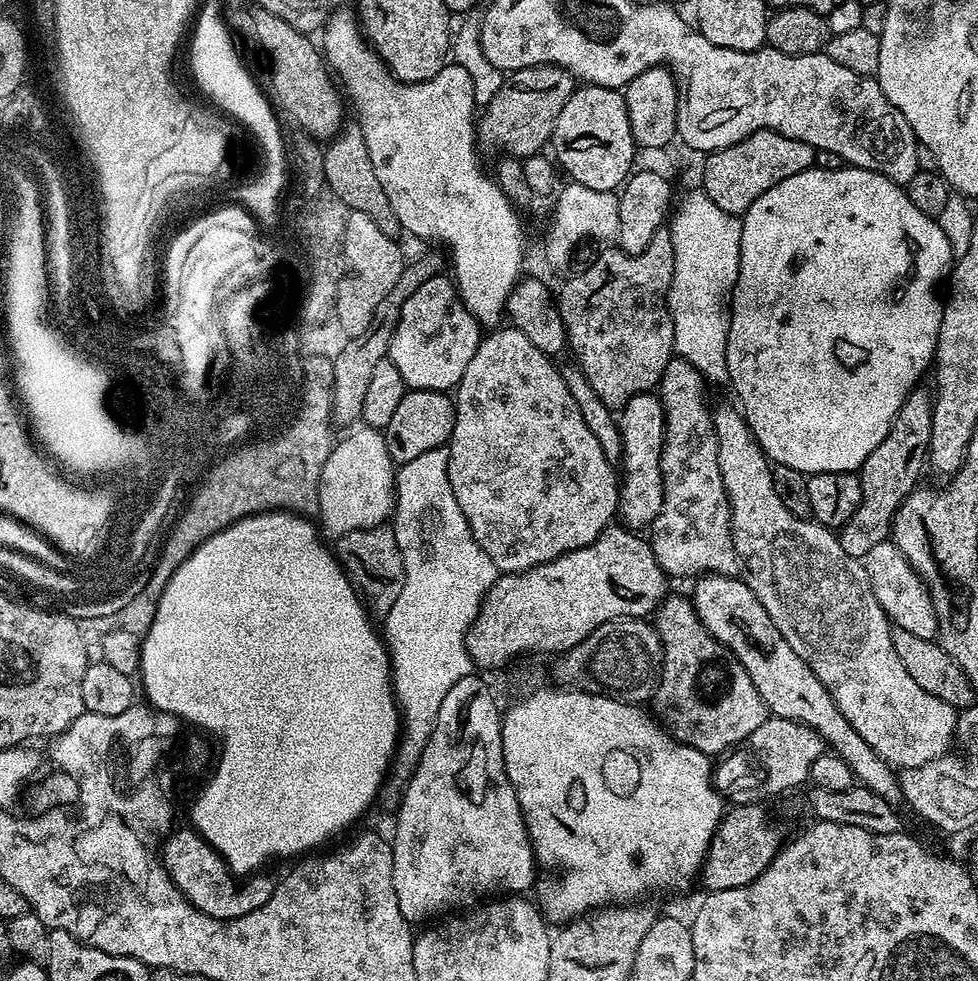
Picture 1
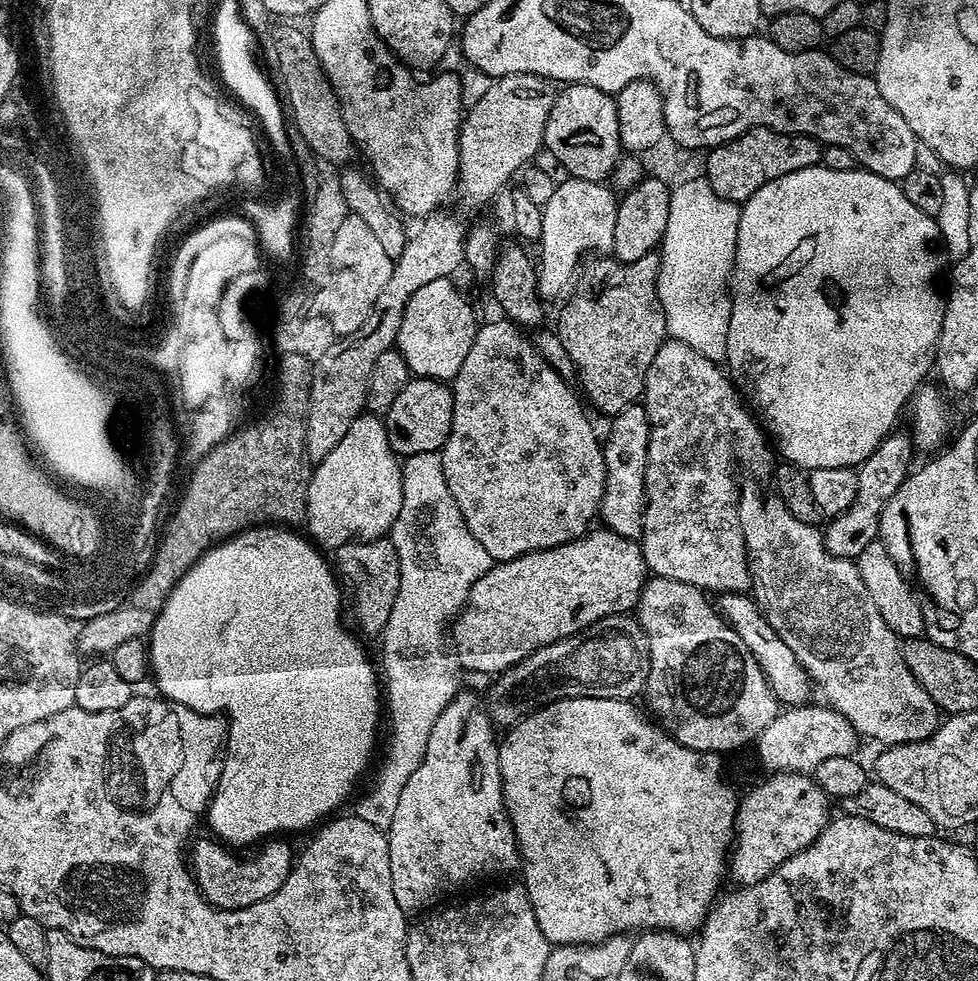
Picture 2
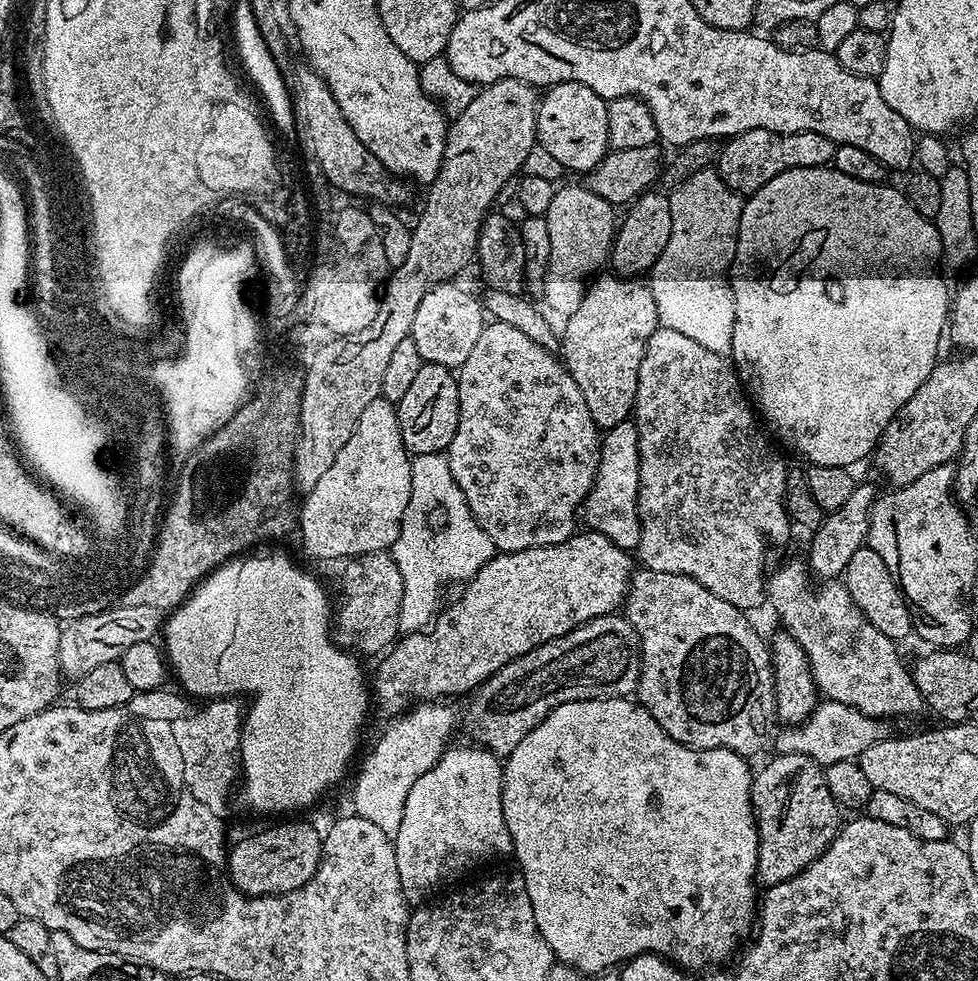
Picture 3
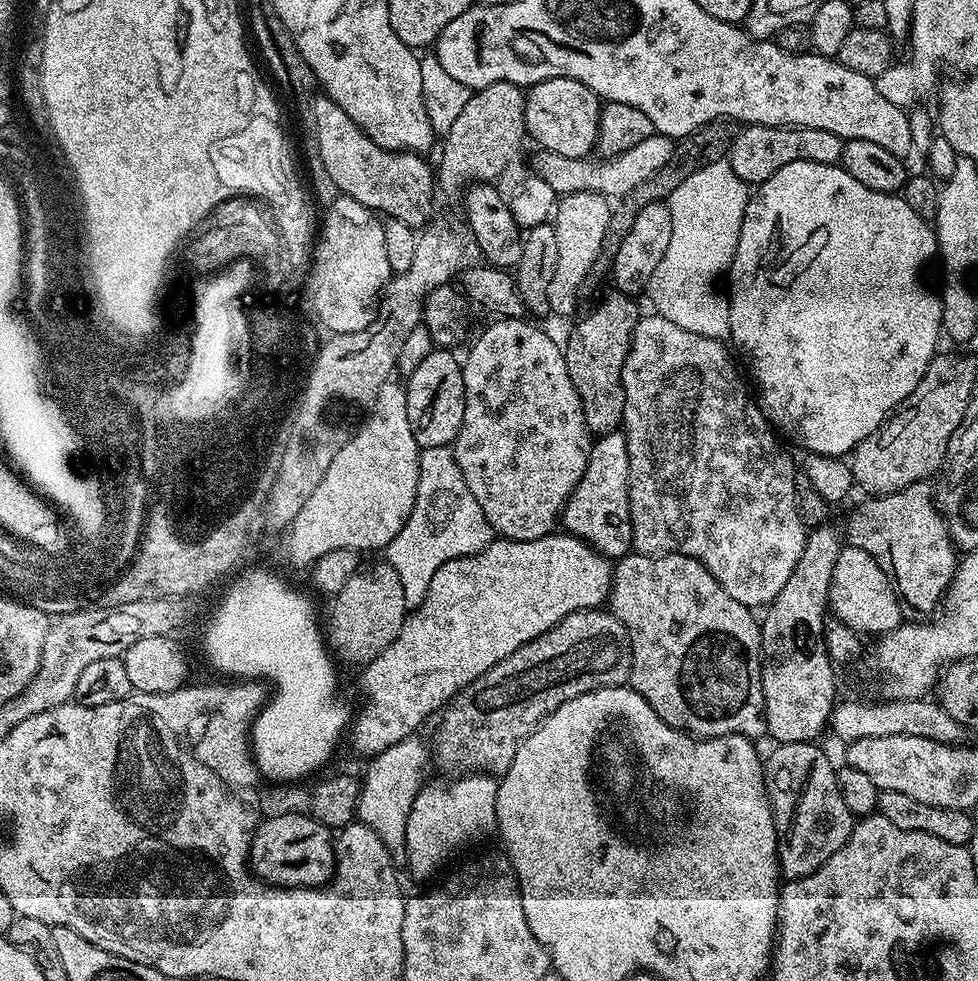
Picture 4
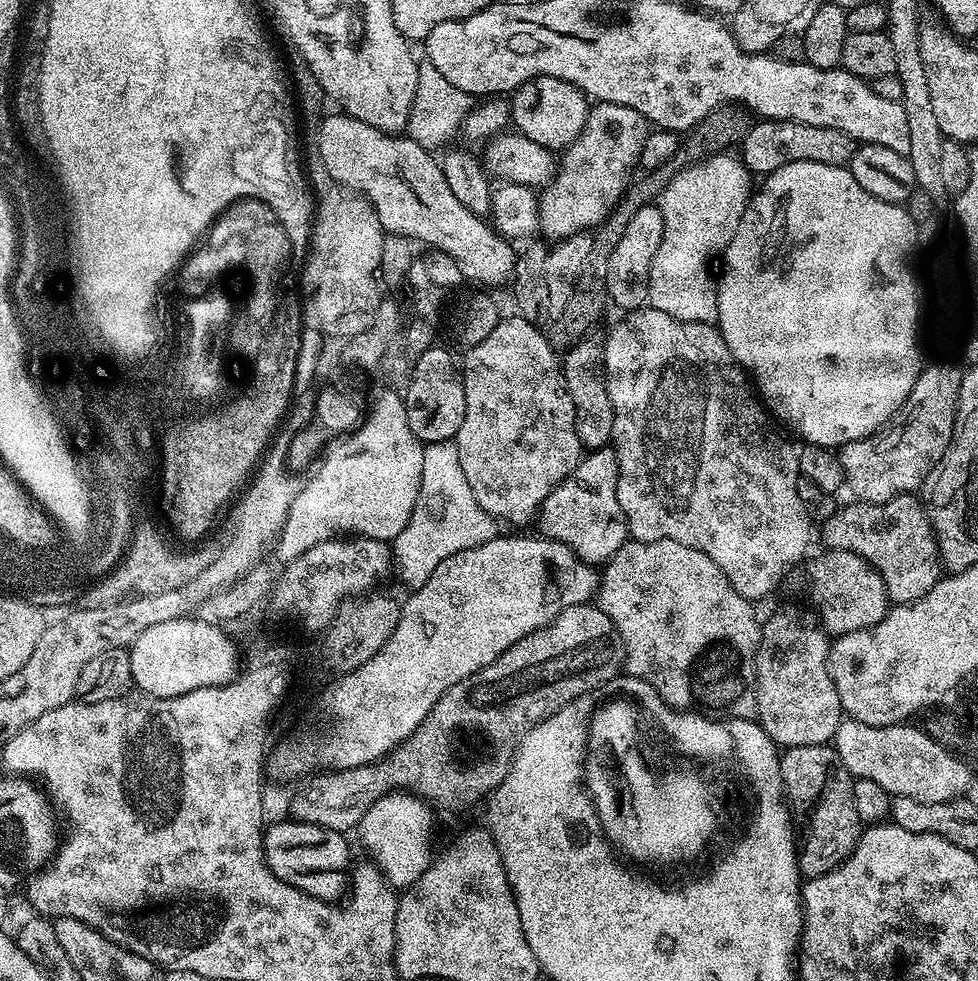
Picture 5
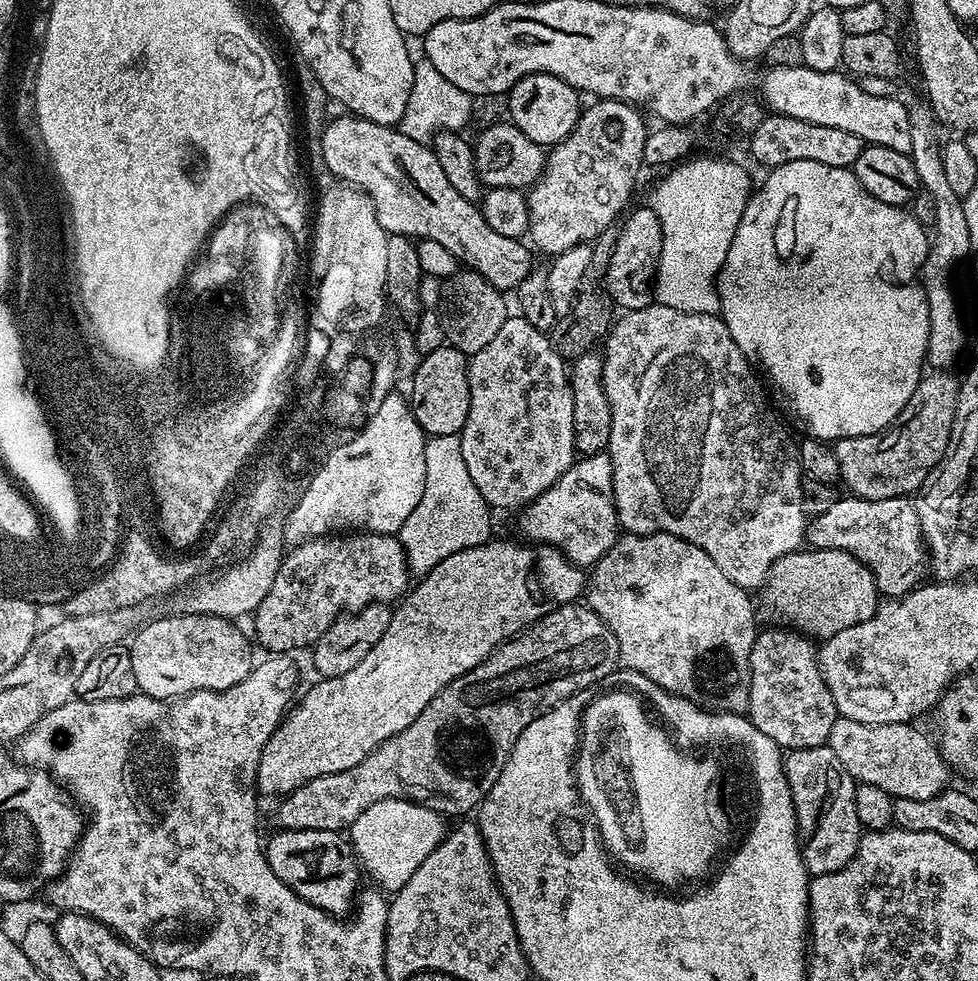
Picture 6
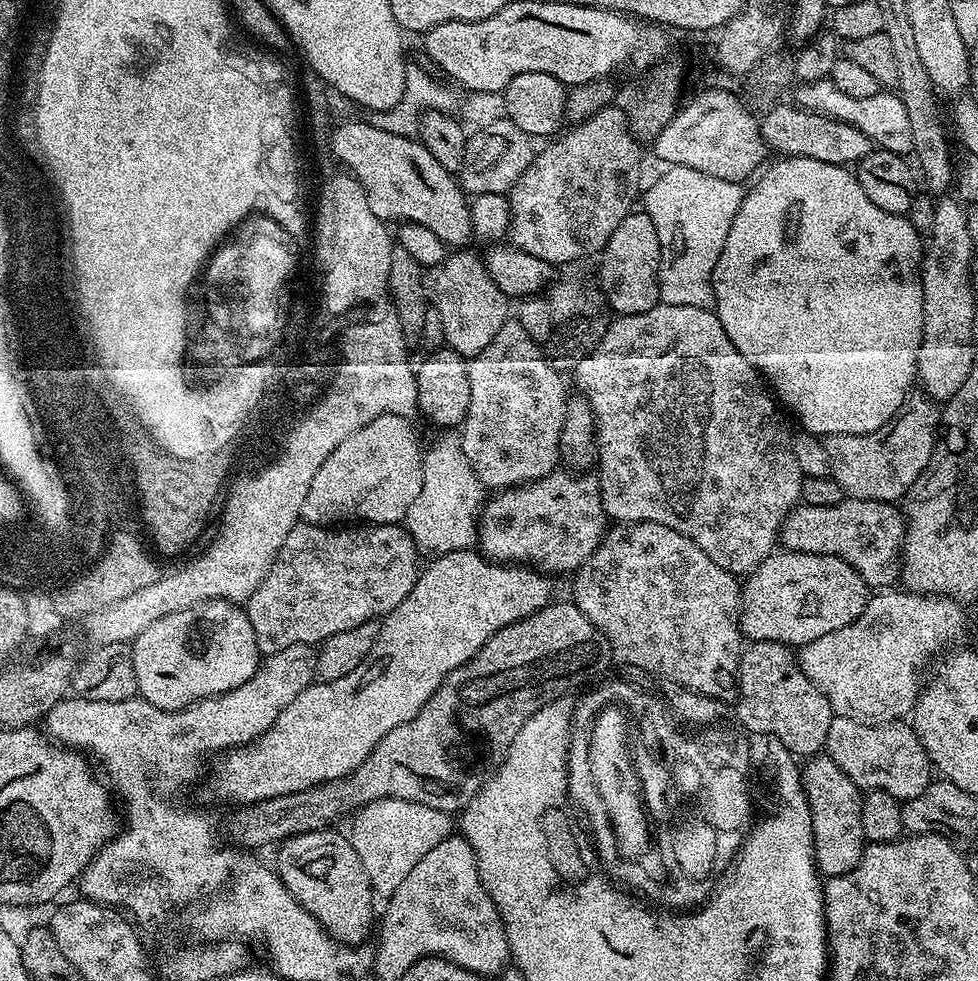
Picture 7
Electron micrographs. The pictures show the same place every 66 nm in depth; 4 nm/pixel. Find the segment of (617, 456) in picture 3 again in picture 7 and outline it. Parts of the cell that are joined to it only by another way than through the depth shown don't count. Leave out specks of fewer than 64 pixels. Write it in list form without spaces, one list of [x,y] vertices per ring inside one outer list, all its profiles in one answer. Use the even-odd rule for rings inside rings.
[[[557,470],[533,484],[505,488],[493,496],[478,521],[479,551],[493,562],[538,566],[545,574],[572,574],[598,550],[610,524],[610,517],[604,513],[600,481],[592,474]]]

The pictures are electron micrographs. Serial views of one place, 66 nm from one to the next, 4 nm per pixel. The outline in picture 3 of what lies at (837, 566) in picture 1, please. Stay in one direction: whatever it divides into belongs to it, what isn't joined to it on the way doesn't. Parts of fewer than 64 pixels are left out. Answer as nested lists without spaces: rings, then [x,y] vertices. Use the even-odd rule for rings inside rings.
[[[803,559],[792,560],[784,564],[776,573],[766,580],[766,600],[774,611],[780,615],[784,623],[783,631],[802,646],[808,656],[808,665],[812,668],[812,676],[816,679],[819,691],[827,699],[837,700],[846,706],[854,706],[867,716],[877,718],[893,718],[892,716],[908,716],[922,708],[922,697],[918,686],[912,681],[909,665],[900,661],[896,653],[897,641],[886,638],[878,626],[874,626],[862,614],[862,610],[850,598],[848,588],[839,579],[821,583],[817,590],[810,569]]]

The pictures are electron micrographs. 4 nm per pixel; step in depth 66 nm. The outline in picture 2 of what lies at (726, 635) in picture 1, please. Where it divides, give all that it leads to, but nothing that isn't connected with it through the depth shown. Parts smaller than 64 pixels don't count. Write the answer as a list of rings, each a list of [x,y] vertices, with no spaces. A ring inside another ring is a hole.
[[[726,592],[719,597],[718,611],[731,624],[732,629],[738,634],[738,638],[742,638],[742,642],[746,642],[750,654],[754,654],[777,701],[784,706],[807,705],[810,700],[808,695],[814,692],[813,681],[809,680],[808,671],[800,665],[794,650],[790,650],[790,646],[786,646],[786,642],[782,642],[780,635],[772,629],[755,599],[742,592]]]

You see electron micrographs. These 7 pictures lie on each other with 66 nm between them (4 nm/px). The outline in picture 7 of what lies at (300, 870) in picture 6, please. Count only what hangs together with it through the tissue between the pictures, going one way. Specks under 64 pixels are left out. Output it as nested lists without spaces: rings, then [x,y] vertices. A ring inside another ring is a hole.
[[[337,830],[291,836],[279,845],[274,871],[286,890],[339,944],[365,943],[374,932],[374,893],[347,835]],[[369,935],[369,936],[368,936]],[[368,936],[368,937],[367,937]]]

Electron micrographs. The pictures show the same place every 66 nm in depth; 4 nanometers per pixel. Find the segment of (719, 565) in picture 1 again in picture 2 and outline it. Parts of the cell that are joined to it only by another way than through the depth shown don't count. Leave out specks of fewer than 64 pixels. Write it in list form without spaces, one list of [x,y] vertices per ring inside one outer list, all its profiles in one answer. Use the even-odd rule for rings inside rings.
[[[668,338],[665,339],[664,344],[658,350],[658,354],[654,354],[654,360],[648,364],[648,372],[644,375],[644,394],[642,397],[642,403],[648,415],[648,425],[650,426],[648,462],[646,464],[646,478],[644,479],[644,534],[638,541],[641,550],[644,551],[644,561],[652,576],[670,578],[674,582],[686,582],[695,588],[703,588],[705,593],[708,594],[713,594],[712,592],[716,592],[715,594],[726,592],[747,593],[752,586],[752,572],[748,568],[748,551],[744,545],[744,532],[740,529],[738,487],[736,488],[736,480],[732,477],[732,463],[735,460],[741,460],[746,467],[757,468],[760,472],[766,471],[768,467],[771,469],[774,464],[774,461],[772,462],[773,449],[770,447],[761,425],[754,419],[751,411],[748,413],[744,409],[744,404],[740,401],[739,394],[736,393],[737,385],[731,379],[728,381],[724,377],[723,371],[725,372],[725,369],[717,361],[690,350],[690,346],[686,346],[682,342]]]

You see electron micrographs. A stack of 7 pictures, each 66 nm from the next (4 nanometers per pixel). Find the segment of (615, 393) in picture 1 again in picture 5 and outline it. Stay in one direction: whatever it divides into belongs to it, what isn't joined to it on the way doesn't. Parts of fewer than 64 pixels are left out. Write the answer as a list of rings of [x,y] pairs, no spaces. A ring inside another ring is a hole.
[[[585,338],[573,344],[562,356],[564,381],[568,383],[570,398],[576,411],[576,429],[580,443],[585,449],[603,448],[611,441],[614,430],[614,406],[608,393],[606,359],[604,349],[592,338]]]

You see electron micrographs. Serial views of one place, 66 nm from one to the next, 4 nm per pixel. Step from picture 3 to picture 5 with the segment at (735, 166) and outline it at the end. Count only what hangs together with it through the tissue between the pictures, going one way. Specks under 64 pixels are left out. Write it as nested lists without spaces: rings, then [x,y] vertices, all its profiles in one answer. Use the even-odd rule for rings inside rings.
[[[761,119],[753,123],[742,143],[742,159],[753,174],[767,174],[790,162],[822,162],[822,166],[845,167],[856,153],[857,141],[842,130],[830,130],[826,126],[810,126],[793,120]]]

